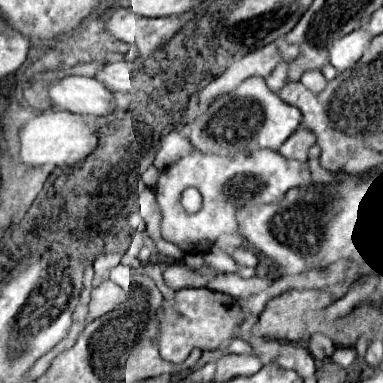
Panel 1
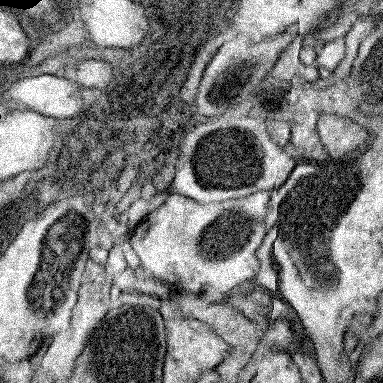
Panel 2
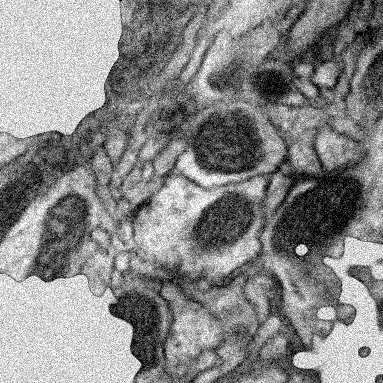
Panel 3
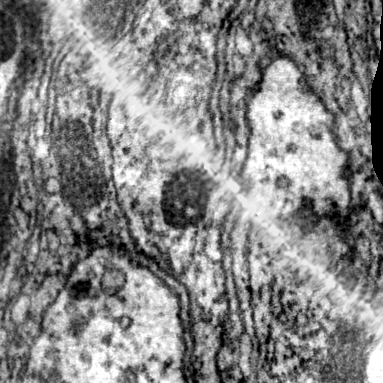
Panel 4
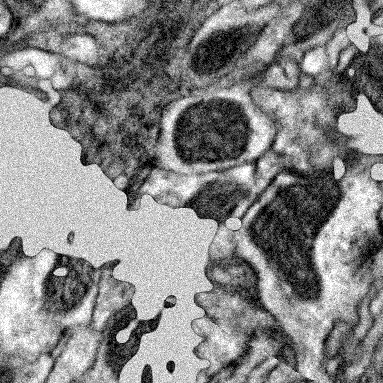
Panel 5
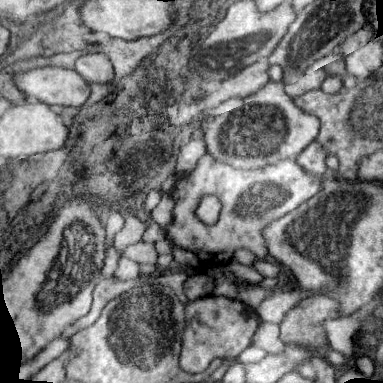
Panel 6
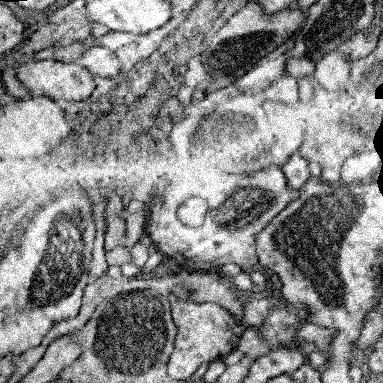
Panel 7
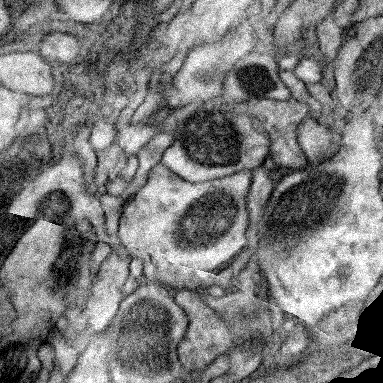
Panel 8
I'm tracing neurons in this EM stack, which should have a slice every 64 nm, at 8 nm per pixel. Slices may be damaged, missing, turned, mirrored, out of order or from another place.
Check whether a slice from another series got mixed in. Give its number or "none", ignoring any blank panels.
4

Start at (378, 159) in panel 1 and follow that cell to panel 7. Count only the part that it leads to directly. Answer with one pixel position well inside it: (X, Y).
(362, 168)

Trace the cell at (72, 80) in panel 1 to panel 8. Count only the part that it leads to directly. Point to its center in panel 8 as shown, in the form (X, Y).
(28, 74)

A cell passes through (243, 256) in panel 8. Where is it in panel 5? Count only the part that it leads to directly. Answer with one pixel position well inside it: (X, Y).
(231, 314)

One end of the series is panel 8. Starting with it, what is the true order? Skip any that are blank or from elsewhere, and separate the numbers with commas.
8, 3, 2, 5, 7, 6, 1

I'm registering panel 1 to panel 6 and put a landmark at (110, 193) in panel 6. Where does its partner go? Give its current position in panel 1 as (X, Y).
(90, 216)

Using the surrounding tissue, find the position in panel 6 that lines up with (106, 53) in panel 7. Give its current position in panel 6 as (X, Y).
(94, 59)

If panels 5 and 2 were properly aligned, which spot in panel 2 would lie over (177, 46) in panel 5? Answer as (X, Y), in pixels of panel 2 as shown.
(195, 72)

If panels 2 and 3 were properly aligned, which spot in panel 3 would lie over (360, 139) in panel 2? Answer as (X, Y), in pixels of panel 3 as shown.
(359, 156)

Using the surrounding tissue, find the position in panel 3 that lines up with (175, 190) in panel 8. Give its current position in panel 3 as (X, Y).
(189, 196)

